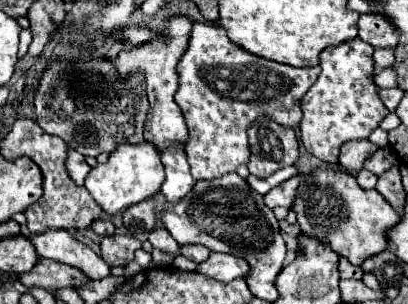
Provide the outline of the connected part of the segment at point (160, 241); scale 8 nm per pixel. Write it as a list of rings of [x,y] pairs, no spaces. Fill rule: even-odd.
[[[156,227],[156,229],[150,233],[148,241],[152,243],[152,247],[158,247],[158,249],[162,249],[162,251],[166,251],[166,253],[172,253],[172,255],[180,255],[180,253],[178,253],[178,243],[176,243],[176,241],[172,239],[172,235],[170,235],[166,229],[162,229],[162,227]]]

